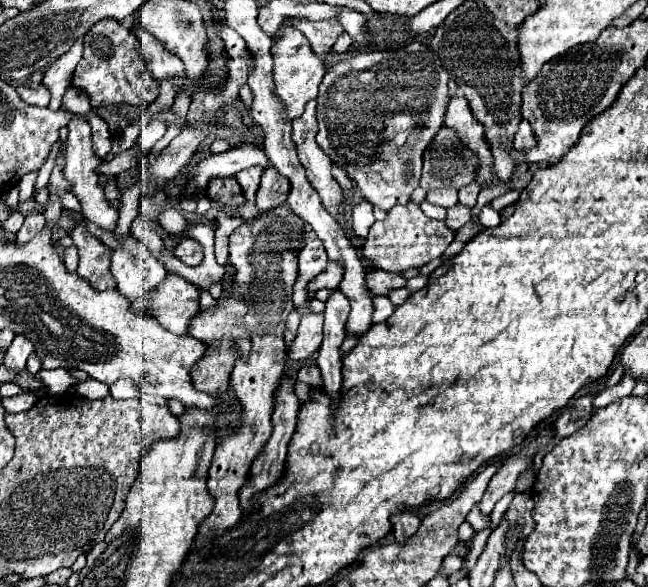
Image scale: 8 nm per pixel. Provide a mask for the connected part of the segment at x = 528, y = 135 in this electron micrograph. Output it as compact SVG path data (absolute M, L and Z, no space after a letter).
M521 121L519 131L513 137L513 145L517 151L531 149L531 145L535 145L535 135L531 133L531 125L527 125L527 121Z

